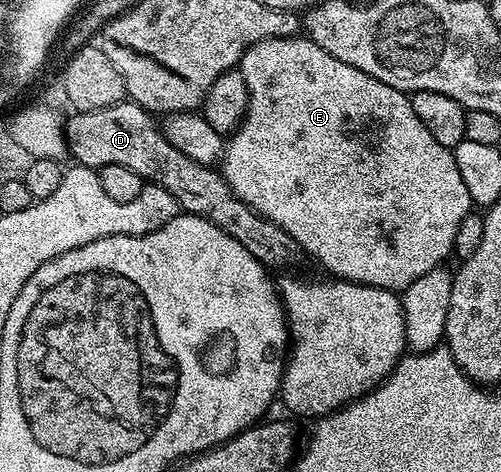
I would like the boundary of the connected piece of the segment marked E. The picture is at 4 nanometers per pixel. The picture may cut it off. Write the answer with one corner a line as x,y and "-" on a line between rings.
289,35
279,39
265,39
259,43
253,43
242,55
240,70
244,77
244,85
248,85
248,109
237,131
233,132
225,140
224,150
220,158
220,174
226,178
226,184
232,189
232,193
237,199
244,201
252,209
256,209
256,213
260,213
268,221
280,225
280,229
284,229
284,233
288,233
297,246
299,243
320,266
327,267
330,270
327,272
333,278
346,279
349,283
363,283
364,285
383,287
389,291
401,293
406,290
408,285
412,285
412,281
416,281
416,277
424,277
424,273
443,266
447,262
445,259
451,258
454,242
456,241
456,231
460,229
460,223
464,221
464,217
472,214
470,194
464,186
463,179
460,178
460,169
456,169
456,157
453,150
440,145
440,141
436,141
436,137
432,137
432,133
428,133
428,129
424,126
424,121
420,121
420,117
416,117
416,109
412,109
412,101
407,92
396,89
392,85
384,85
384,81
376,81
376,77
372,77
360,69
352,69
352,65
344,65
344,61
336,61
336,57
332,57
332,53
324,53
324,49
320,49
320,45
316,45
309,37
299,37
298,35

